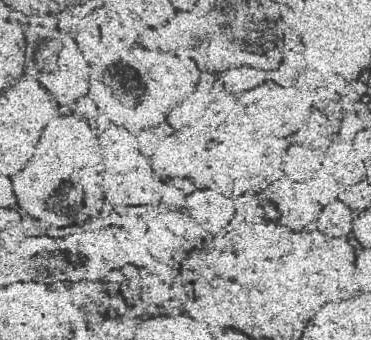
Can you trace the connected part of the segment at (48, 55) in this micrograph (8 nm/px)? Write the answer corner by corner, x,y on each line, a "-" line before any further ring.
29,24
25,28
27,38
27,52
25,52
25,68
35,70
39,74
39,82
57,98
63,102
75,102
87,94
89,86
89,64
83,60
83,54
79,52
75,40
57,30
47,28
43,24

